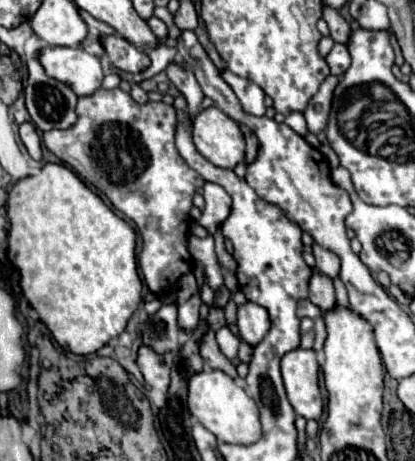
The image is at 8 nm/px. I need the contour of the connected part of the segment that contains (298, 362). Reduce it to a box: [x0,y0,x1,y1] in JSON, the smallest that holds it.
[281,350,323,420]

